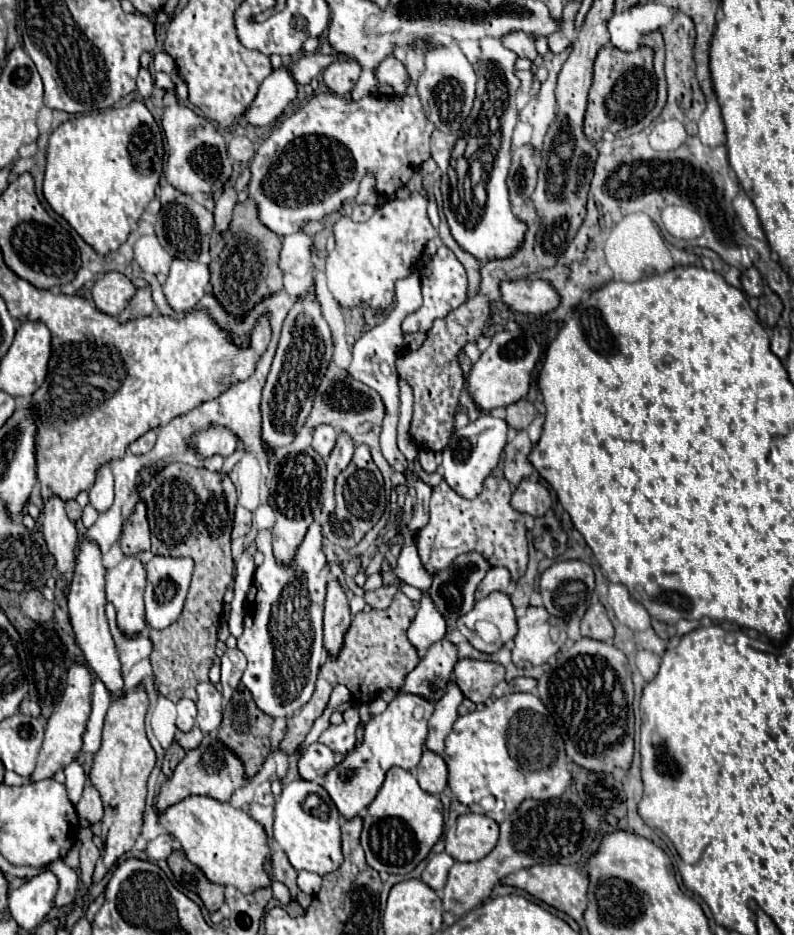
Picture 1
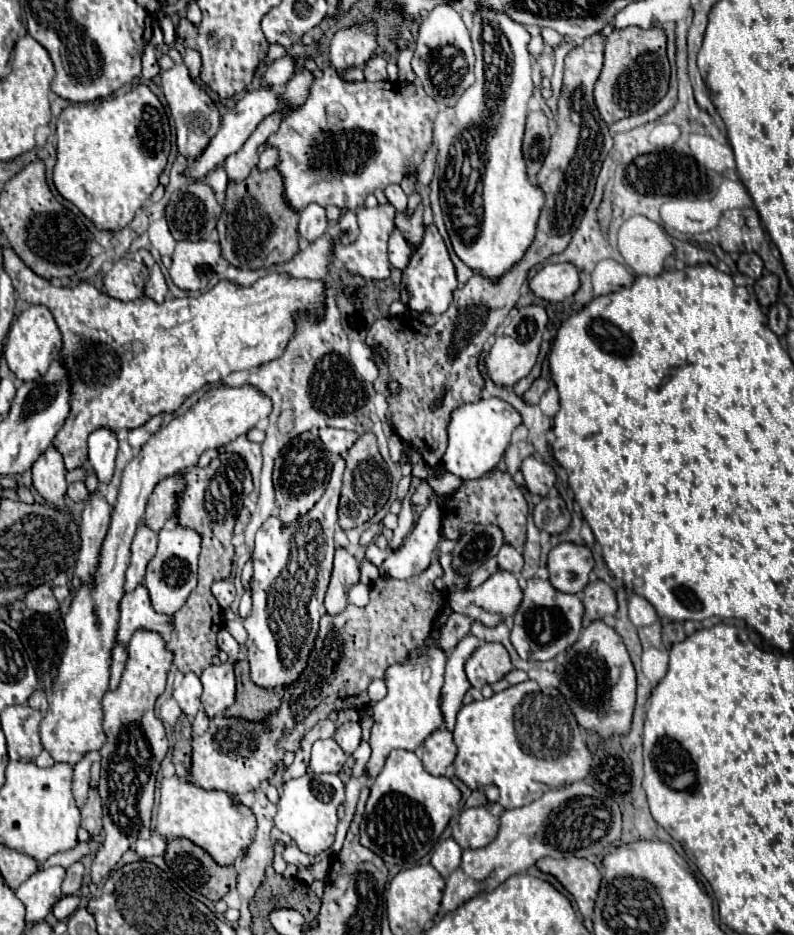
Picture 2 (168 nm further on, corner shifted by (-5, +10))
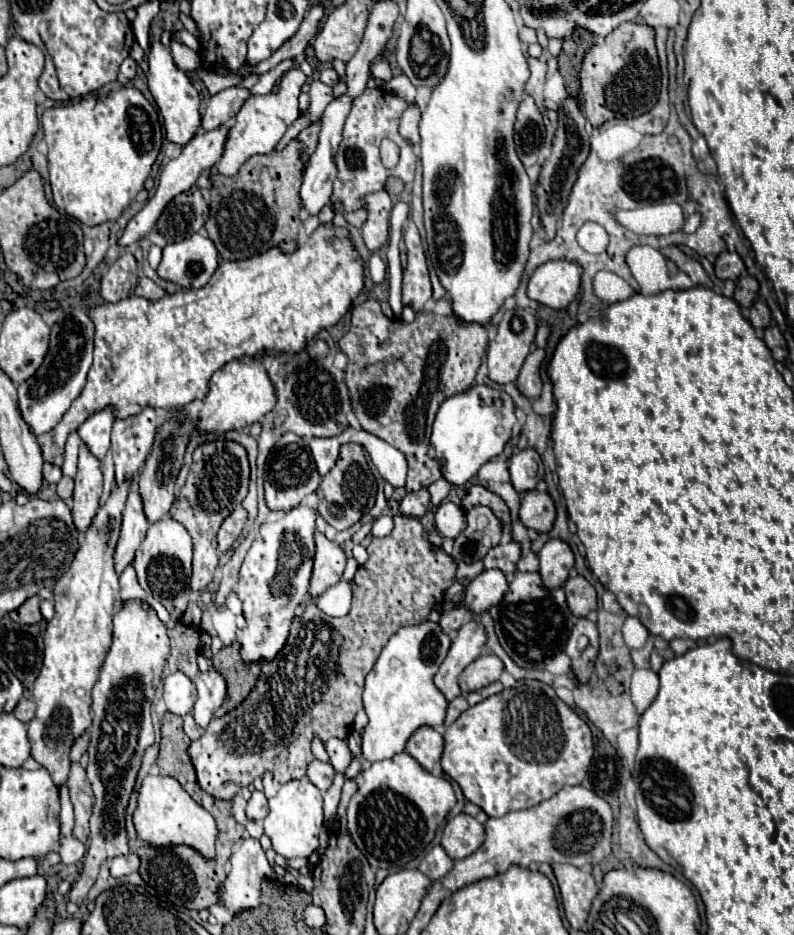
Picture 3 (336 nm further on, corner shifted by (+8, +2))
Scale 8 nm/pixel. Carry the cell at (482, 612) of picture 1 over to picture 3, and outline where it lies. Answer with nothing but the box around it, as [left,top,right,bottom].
[463,569,509,615]

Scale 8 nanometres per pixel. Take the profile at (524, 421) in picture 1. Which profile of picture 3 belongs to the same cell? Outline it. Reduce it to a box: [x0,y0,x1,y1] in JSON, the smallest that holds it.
[517,349,545,399]

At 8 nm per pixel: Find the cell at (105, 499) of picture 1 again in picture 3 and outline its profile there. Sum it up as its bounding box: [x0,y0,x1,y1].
[79,409,113,461]

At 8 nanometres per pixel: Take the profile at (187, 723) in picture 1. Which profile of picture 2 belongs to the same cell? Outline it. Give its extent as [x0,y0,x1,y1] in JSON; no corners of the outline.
[174,673,202,719]

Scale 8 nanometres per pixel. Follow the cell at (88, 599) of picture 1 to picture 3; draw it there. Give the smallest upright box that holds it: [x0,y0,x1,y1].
[73,445,103,533]

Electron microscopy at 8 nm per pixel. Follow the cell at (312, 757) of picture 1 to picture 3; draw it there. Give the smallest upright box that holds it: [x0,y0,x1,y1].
[307,759,335,791]

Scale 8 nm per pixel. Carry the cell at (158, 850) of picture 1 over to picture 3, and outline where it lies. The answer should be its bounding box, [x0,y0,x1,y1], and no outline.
[109,853,141,877]

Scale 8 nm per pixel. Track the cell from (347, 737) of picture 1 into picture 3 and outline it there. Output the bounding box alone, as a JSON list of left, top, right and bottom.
[325,737,351,773]

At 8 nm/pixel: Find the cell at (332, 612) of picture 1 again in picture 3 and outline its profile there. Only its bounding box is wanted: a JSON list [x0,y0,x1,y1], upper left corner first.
[311,533,345,597]

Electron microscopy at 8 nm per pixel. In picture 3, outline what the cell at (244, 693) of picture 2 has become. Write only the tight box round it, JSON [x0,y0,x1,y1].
[213,643,261,717]

